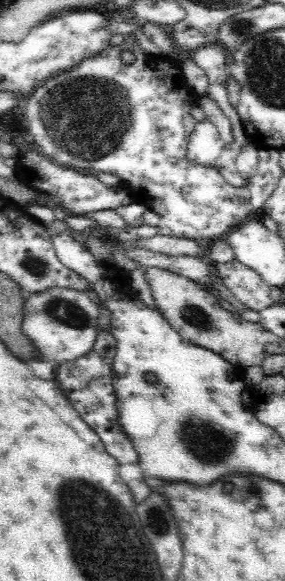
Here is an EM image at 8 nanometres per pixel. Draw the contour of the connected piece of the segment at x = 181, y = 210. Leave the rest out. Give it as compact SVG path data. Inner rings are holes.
M128 38L122 41L115 51L108 53L102 52L98 55L90 56L90 58L84 58L78 66L59 72L57 75L46 79L42 83L42 86L36 88L27 103L25 114L25 120L28 121L27 130L34 136L34 140L36 140L35 149L57 165L72 167L78 173L88 174L89 172L96 171L115 174L118 178L122 179L123 188L128 189L128 192L137 197L138 201L143 202L149 209L152 209L160 216L158 234L173 238L199 240L200 242L203 240L218 240L224 238L230 230L239 227L241 222L244 222L255 212L250 204L250 191L246 186L244 188L230 186L212 166L206 168L199 164L192 164L186 160L185 148L190 133L196 124L196 121L188 114L188 110L192 108L192 105L195 105L196 93L186 83L182 69L178 69L174 64L167 62L167 57L158 54L157 51L148 47L146 44L138 45L136 41ZM124 52L132 53L132 62L124 63L122 61L122 54Z

